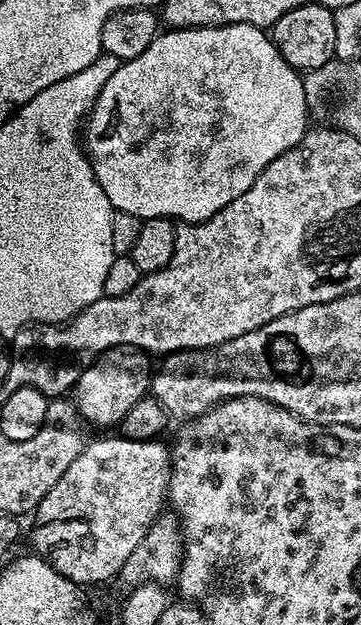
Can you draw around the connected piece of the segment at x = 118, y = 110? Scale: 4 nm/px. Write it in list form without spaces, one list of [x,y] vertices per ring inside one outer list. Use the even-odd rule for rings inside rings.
[[[248,23],[213,25],[199,29],[167,28],[159,32],[156,39],[152,39],[152,44],[144,51],[144,55],[136,55],[136,59],[121,62],[116,75],[112,75],[112,79],[104,83],[100,95],[94,100],[94,106],[90,108],[90,116],[84,122],[84,148],[100,187],[104,187],[104,195],[108,195],[117,212],[143,219],[168,217],[182,223],[206,221],[216,215],[216,211],[228,207],[232,199],[240,199],[240,195],[244,195],[244,191],[248,191],[248,187],[256,183],[260,171],[264,171],[264,167],[268,167],[272,159],[284,155],[284,151],[300,143],[308,128],[306,113],[308,114],[308,106],[303,74],[293,69],[284,59],[284,55],[280,55],[266,29],[257,29],[255,25]]]

